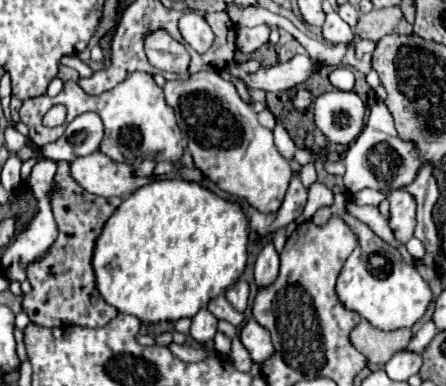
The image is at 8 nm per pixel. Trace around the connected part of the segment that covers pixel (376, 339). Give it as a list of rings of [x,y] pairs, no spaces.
[[[361,320],[353,332],[351,332],[351,344],[371,362],[377,366],[385,366],[387,360],[407,348],[411,340],[411,330],[409,328],[399,328],[393,332],[379,330],[371,326],[367,320]]]

